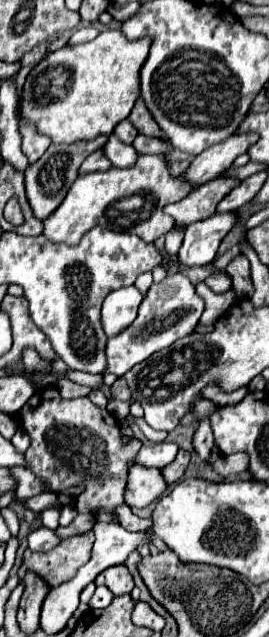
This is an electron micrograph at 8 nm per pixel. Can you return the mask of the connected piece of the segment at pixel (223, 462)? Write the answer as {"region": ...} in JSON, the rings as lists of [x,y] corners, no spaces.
{"region":[[[244,452],[233,453],[233,455],[221,455],[217,461],[211,463],[213,471],[221,477],[229,477],[229,475],[237,475],[241,471],[247,469],[247,454]]]}

